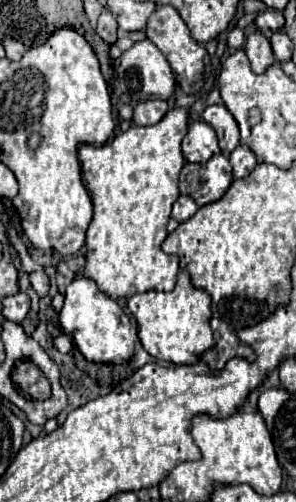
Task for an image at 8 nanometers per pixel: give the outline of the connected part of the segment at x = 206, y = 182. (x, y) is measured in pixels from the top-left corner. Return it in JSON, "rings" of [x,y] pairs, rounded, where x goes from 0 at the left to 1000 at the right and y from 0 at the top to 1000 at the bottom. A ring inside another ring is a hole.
{"rings":[[[716,313],[696,325],[628,325],[608,345],[608,384],[642,388],[669,408],[736,400],[784,365],[784,333],[764,313]]]}

